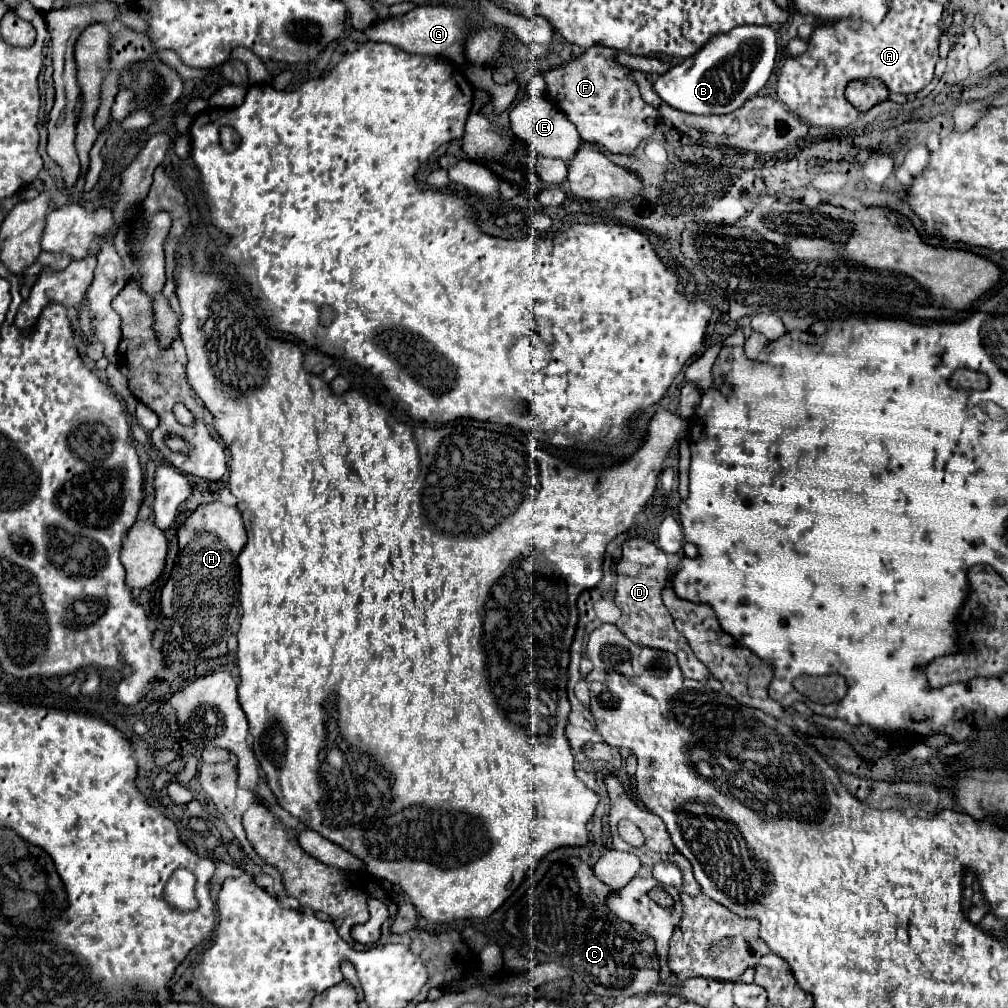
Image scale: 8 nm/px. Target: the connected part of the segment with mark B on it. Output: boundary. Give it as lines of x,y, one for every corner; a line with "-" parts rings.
737,26
727,34
717,34
709,44
705,44
695,56
685,58
681,64
669,68
665,74
655,78
655,92
673,108
687,112
687,114
731,114
745,104
747,98
757,94
769,80
777,56
777,36
771,26

